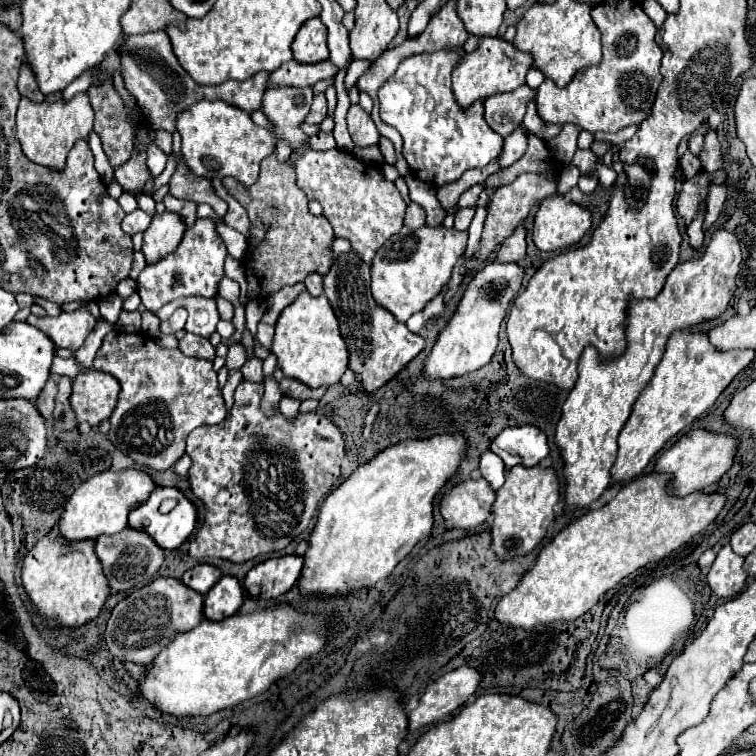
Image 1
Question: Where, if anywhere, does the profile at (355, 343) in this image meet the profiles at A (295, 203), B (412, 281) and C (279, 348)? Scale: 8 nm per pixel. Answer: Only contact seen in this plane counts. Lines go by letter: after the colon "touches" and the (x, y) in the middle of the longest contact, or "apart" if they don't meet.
A: touches (329, 266)
B: touches (380, 304)
C: touches (339, 327)

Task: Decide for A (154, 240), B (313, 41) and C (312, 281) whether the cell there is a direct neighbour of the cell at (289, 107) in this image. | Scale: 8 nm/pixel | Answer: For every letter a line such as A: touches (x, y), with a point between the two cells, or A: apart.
A: apart
B: apart
C: apart

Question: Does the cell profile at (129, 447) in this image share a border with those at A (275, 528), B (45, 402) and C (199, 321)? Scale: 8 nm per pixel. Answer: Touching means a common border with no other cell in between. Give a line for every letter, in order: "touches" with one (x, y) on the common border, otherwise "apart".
A: touches (199, 426)
B: apart
C: apart

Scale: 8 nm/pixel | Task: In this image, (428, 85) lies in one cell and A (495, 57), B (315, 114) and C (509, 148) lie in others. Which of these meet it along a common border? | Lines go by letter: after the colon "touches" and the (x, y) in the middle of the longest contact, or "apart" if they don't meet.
A: touches (454, 93)
B: apart
C: touches (502, 148)

